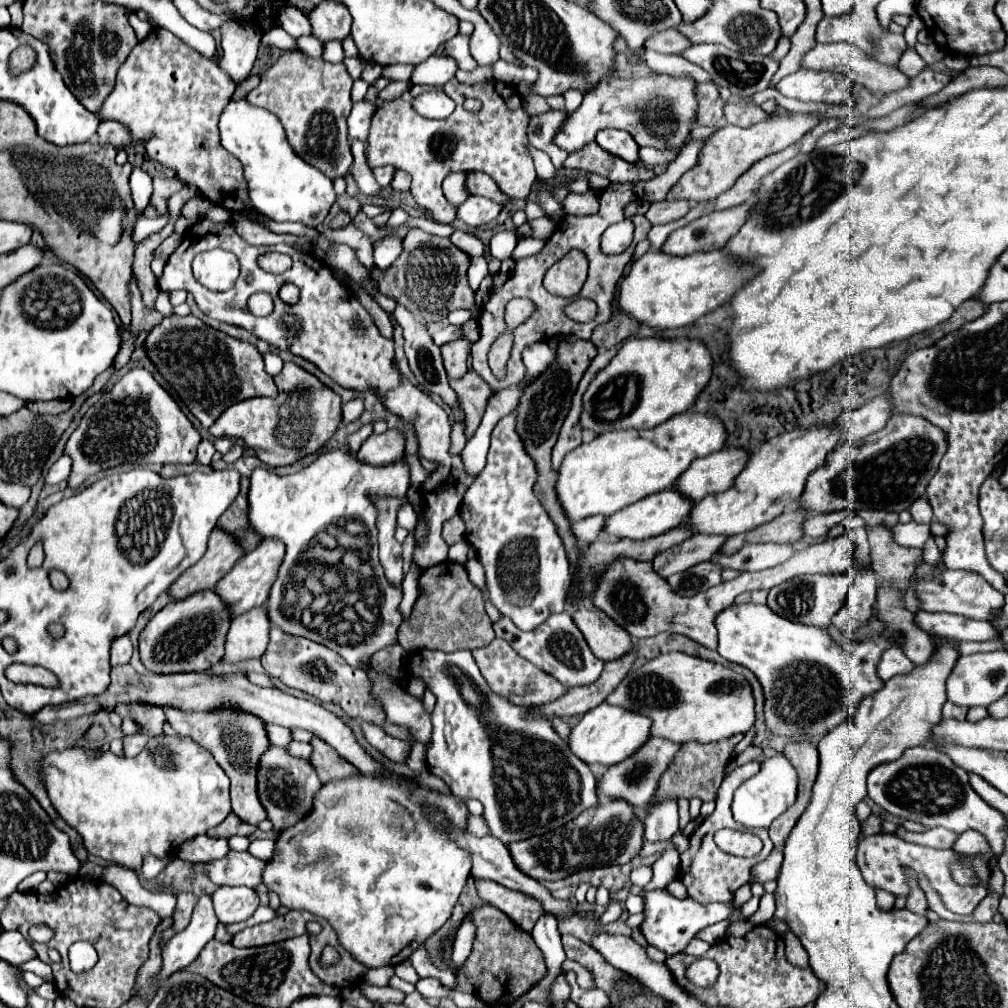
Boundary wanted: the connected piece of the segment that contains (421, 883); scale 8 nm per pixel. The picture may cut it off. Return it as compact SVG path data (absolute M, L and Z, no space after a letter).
M362 773L342 781L326 783L318 791L308 819L280 833L278 853L264 869L264 885L280 897L284 907L304 909L326 919L336 931L338 943L352 951L354 959L366 967L396 965L408 959L426 937L436 933L448 921L452 907L456 905L458 895L470 875L468 853L428 827L420 813L422 801L432 805L436 803L448 819L454 819L454 825L466 827L468 809L464 801L456 799L454 795L434 795L434 791L428 791L416 783L414 811L408 811L392 799L392 795L408 795L408 789L410 783L400 787L400 783L394 783L392 779L380 779Z

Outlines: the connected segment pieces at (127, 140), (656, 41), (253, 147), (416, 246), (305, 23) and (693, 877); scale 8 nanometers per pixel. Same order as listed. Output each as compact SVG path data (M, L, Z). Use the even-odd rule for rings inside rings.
M100 121L96 135L98 135L98 139L96 139L98 143L108 143L116 149L122 149L122 147L132 143L128 129L120 127L120 123L116 123L116 121Z
M668 29L668 31L662 31L662 33L654 35L652 39L648 39L648 43L644 47L656 49L660 53L680 55L680 51L684 51L684 47L690 47L690 45L692 45L692 41L684 35L680 35L678 29Z
M246 95L236 101L232 99L220 117L220 137L222 147L244 165L250 199L260 213L274 221L300 221L308 227L316 227L326 219L336 201L332 181L294 153L282 123L270 111L252 107Z
M412 227L404 237L404 251L392 263L392 267L388 267L388 271L380 271L378 267L370 269L372 279L376 279L380 285L380 293L406 307L418 321L424 323L442 321L454 309L468 309L472 317L478 319L480 307L474 301L474 293L468 287L466 277L466 269L470 265L468 255L460 251L456 245L450 245L446 249L434 249L426 247L424 243L452 243L452 241Z
M288 7L288 11L284 11L284 15L280 15L276 25L280 25L292 37L300 37L300 35L310 35L312 33L308 17L302 15L302 11L298 11L296 7Z
M752 761L752 763L746 763L746 765L740 765L736 767L720 785L718 789L718 797L715 800L715 809L710 817L706 817L700 827L690 835L688 839L688 849L684 853L680 853L680 873L678 873L678 879L684 883L684 887L688 889L688 897L690 899L696 899L696 903L728 903L732 901L734 897L734 891L740 889L742 885L748 885L748 883L754 883L754 877L752 877L752 867L760 861L764 861L770 851L772 851L772 841L768 837L768 831L758 831L758 837L762 839L764 847L758 855L750 857L750 859L742 859L742 857L734 857L734 855L728 855L724 851L718 849L718 845L714 843L714 833L724 827L728 829L736 829L736 831L744 831L744 827L740 827L740 823L734 821L732 811L730 811L730 805L732 805L734 791L746 781L750 779L752 775L756 775L760 769L760 763L758 761Z

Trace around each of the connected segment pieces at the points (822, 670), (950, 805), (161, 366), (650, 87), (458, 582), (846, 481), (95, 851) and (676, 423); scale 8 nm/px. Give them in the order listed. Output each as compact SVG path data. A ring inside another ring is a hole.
M734 603L732 607L724 609L714 619L714 623L718 629L718 653L728 661L748 667L758 677L766 697L766 705L764 705L766 725L770 731L786 737L826 735L830 729L834 729L844 719L848 719L856 703L860 703L864 697L876 693L882 687L882 681L876 675L876 663L884 649L894 647L894 643L890 643L888 637L884 637L882 633L872 635L860 645L840 647L830 639L826 629L792 623L776 615L772 609L768 609L768 605L756 605L756 603L742 603L742 605Z
M910 747L908 751L902 753L902 757L898 761L890 761L890 763L882 763L882 765L874 767L868 775L868 797L876 805L880 805L884 811L888 811L890 815L900 817L900 819L908 819L908 821L916 821L924 827L944 827L944 829L950 829L954 833L964 833L968 829L980 831L982 835L986 835L986 839L990 841L996 855L1002 855L1002 851L1004 851L1006 817L1000 811L992 809L986 801L982 801L972 791L966 771L956 767L948 755L938 753L932 747Z
M170 315L156 325L148 339L146 351L162 377L170 381L180 399L208 429L230 405L250 397L276 397L274 379L264 371L264 361L258 349L240 339L220 333L194 315Z
M640 77L640 79L610 79L584 95L582 105L568 115L564 127L556 135L556 145L568 153L582 149L590 143L600 129L614 127L628 131L640 147L678 149L688 133L696 115L696 81L688 77Z
M444 561L436 567L428 567L422 571L418 579L418 587L420 587L420 593L412 607L412 613L408 619L402 621L398 629L400 645L408 653L420 651L420 649L440 649L448 653L458 649L472 651L488 645L494 639L492 623L484 611L482 591L476 585L472 585L464 565ZM456 613L460 613L460 617Z
M896 413L884 429L872 433L860 443L846 443L832 451L826 465L808 477L806 489L800 497L800 507L810 513L842 509L882 509L900 513L924 495L946 449L948 443L944 439L944 431L936 425L920 419L918 415Z
M164 733L150 737L144 751L132 759L118 757L112 751L106 751L98 759L92 755L94 747L54 751L42 763L40 775L46 781L46 789L56 811L82 835L86 849L96 857L114 861L126 869L140 869L146 853L154 853L156 857L164 857L168 853L172 855L184 841L204 835L210 827L222 823L230 813L230 779L212 755L208 755L204 747L196 747L192 739Z
M684 411L654 429L642 431L608 431L590 443L582 443L566 455L558 471L556 493L572 521L590 515L612 515L642 497L672 489L676 479L698 457L724 449L728 435L716 415Z

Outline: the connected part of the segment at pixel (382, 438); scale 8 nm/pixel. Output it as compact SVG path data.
M388 429L382 435L372 433L360 447L358 459L370 465L388 465L404 455L406 439L398 429Z

